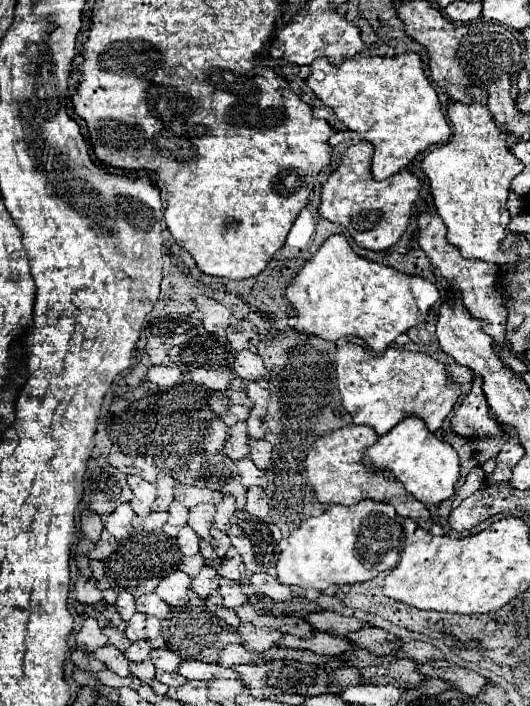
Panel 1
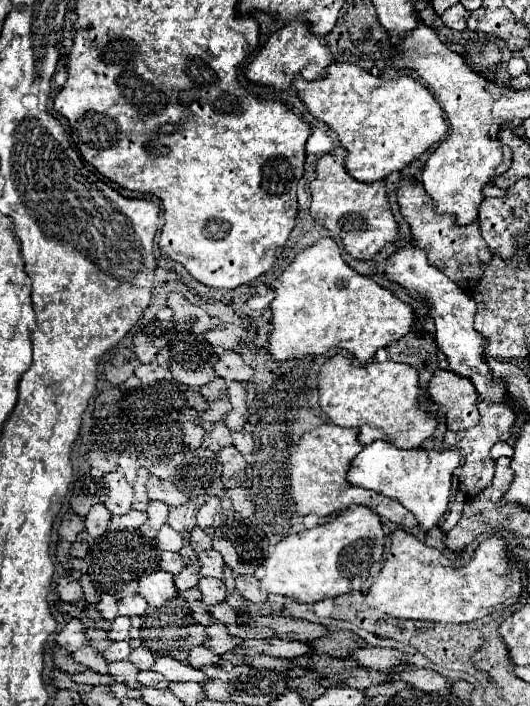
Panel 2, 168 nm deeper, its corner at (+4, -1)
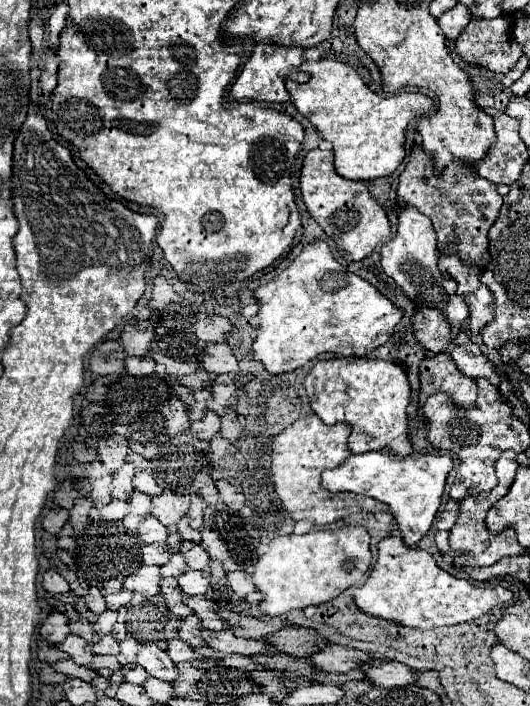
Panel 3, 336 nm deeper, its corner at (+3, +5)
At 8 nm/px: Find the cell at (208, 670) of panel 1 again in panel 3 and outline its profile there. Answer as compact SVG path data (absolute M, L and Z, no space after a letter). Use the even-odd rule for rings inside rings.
M143 645L137 657L137 663L145 667L153 677L165 679L165 681L175 681L179 677L177 665L169 659L169 655L159 649L157 645Z

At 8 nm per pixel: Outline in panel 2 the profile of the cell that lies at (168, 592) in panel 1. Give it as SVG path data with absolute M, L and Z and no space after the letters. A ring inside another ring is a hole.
M154 571L154 573L146 575L144 579L140 579L138 593L152 607L160 607L178 595L178 591L174 587L174 577L166 571Z

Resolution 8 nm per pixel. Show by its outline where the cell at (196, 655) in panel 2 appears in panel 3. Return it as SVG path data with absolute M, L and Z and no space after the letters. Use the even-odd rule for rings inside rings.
M179 639L173 641L173 643L169 643L167 653L169 653L169 657L171 657L175 663L183 663L183 661L193 661L193 659L195 659L195 649L189 647L189 643L185 643L185 641L181 643Z

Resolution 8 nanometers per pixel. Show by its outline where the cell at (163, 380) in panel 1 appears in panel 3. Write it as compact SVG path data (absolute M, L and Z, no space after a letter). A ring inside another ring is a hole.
M127 356L125 357L125 367L131 375L135 377L143 377L143 375L151 375L155 371L155 361L150 356Z

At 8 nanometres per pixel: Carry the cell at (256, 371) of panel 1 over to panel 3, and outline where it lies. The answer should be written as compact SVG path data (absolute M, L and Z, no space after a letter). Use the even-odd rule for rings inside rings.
M211 343L201 359L201 365L209 373L239 373L239 363L233 349L227 343Z

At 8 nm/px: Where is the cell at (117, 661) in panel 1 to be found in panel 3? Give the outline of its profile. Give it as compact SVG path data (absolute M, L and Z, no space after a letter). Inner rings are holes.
M69 635L67 641L63 641L63 643L59 645L59 649L65 651L65 653L69 653L71 659L73 659L77 665L89 665L89 663L93 661L93 657L95 657L93 651L91 651L91 647L87 647L87 641L83 641L83 639L77 637L77 635Z

